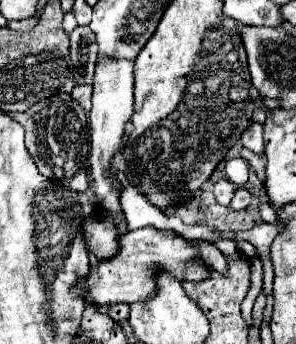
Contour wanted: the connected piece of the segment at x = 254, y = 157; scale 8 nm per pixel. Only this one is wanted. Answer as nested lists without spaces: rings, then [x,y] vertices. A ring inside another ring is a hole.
[[[243,148],[241,151],[241,156],[250,163],[251,167],[253,167],[254,172],[257,175],[261,175],[265,171],[265,160],[260,155]]]

